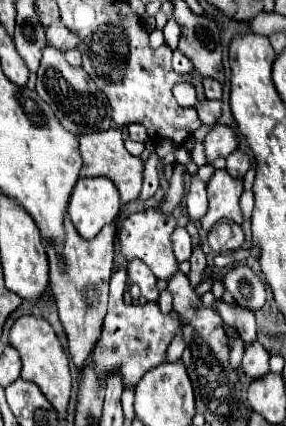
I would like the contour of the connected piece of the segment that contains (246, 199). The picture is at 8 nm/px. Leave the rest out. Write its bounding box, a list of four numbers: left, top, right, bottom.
[240,190,254,220]

